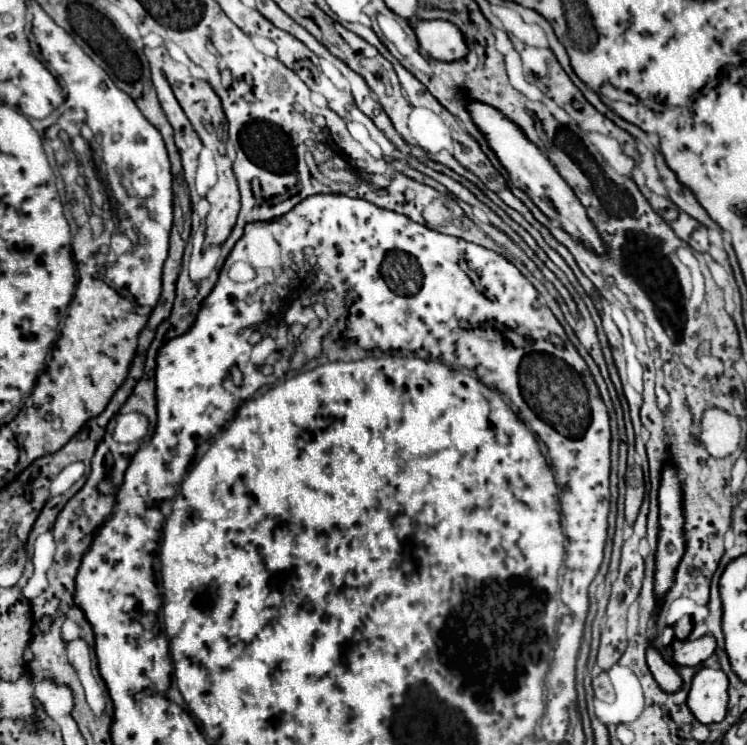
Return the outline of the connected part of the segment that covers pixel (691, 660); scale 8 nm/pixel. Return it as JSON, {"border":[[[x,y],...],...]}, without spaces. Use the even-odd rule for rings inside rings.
{"border":[[[705,635],[697,641],[675,643],[673,661],[683,667],[699,667],[705,659],[713,655],[713,651],[715,651],[715,639],[711,635]]]}

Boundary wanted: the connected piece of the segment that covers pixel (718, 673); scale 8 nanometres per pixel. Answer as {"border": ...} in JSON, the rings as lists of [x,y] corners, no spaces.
{"border":[[[703,667],[695,673],[687,705],[703,725],[721,723],[727,715],[729,679],[721,669]]]}

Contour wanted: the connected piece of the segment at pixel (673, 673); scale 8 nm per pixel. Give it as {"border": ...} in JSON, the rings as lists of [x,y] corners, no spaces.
{"border":[[[655,649],[647,651],[647,665],[649,665],[655,681],[661,685],[661,689],[665,689],[665,693],[675,693],[677,689],[681,689],[681,685],[683,685],[681,675],[677,673],[677,669],[673,665],[665,663]]]}

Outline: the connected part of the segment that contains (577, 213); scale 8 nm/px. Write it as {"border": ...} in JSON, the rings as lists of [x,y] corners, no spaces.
{"border":[[[467,101],[467,111],[473,119],[473,123],[477,125],[477,129],[483,133],[483,137],[487,139],[489,147],[493,149],[493,153],[497,155],[497,159],[501,161],[501,165],[507,169],[509,177],[513,183],[517,183],[527,195],[529,199],[553,221],[559,221],[561,227],[581,239],[589,249],[593,249],[595,253],[603,253],[605,251],[605,243],[601,241],[599,233],[595,231],[593,223],[589,221],[585,207],[579,203],[579,199],[575,197],[573,189],[563,181],[563,177],[557,173],[557,169],[553,167],[553,163],[547,159],[547,155],[533,145],[525,133],[521,133],[521,129],[509,121],[499,109],[493,109],[491,105],[485,105],[483,101]]]}

